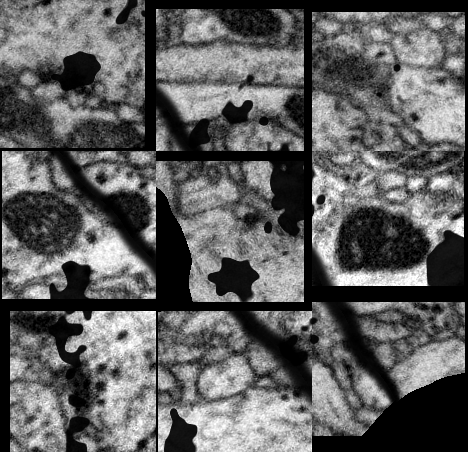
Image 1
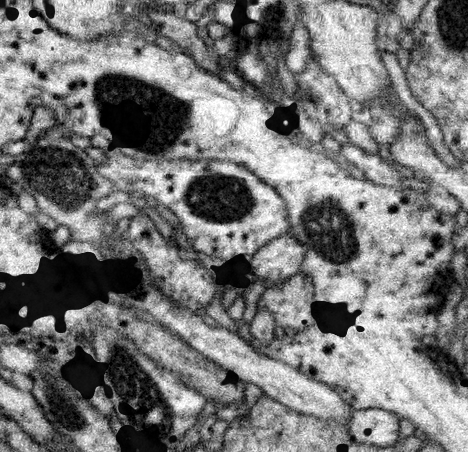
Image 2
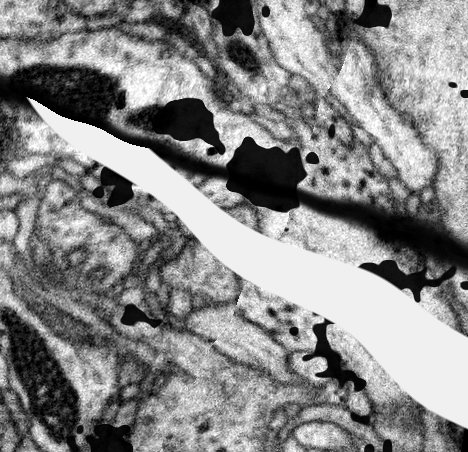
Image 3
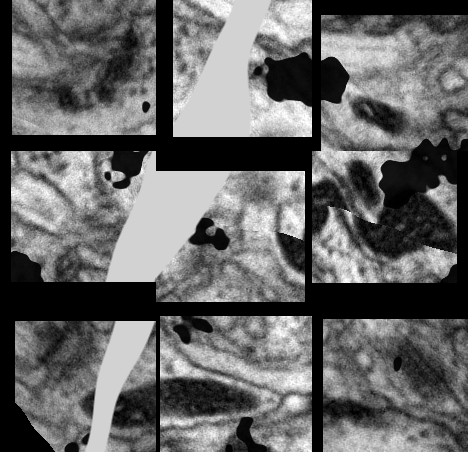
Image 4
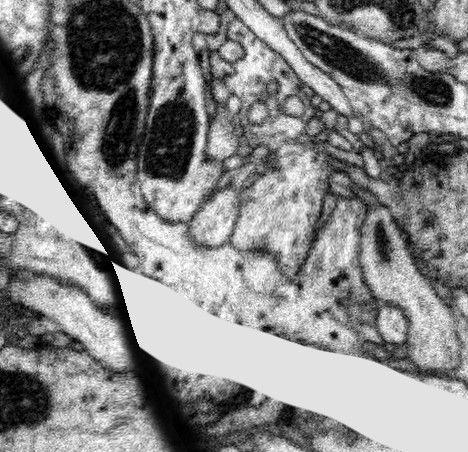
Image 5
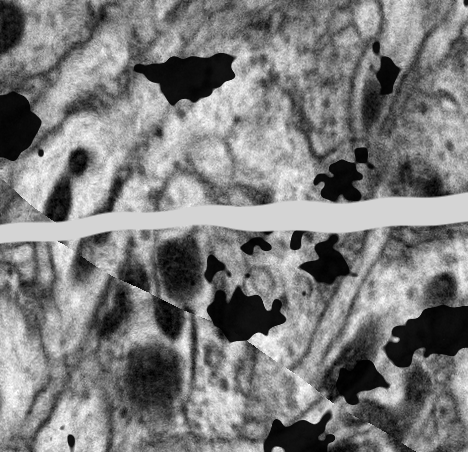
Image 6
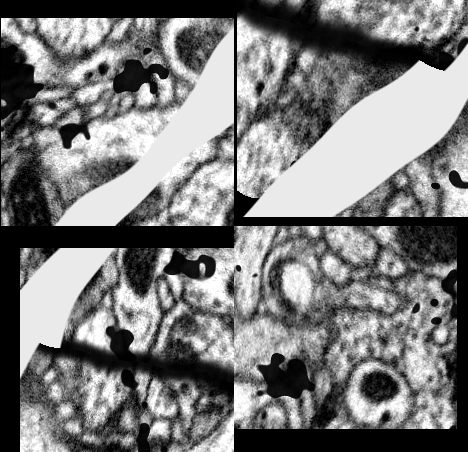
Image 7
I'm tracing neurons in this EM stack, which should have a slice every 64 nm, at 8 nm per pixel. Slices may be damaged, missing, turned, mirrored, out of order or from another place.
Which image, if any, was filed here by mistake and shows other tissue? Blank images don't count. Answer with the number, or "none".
7

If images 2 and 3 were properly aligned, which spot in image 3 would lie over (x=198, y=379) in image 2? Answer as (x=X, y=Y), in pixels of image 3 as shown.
(x=107, y=361)

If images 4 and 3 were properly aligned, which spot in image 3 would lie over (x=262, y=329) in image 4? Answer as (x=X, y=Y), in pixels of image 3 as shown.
(x=70, y=254)

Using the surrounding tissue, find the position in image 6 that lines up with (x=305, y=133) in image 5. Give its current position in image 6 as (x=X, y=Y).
(x=304, y=253)

